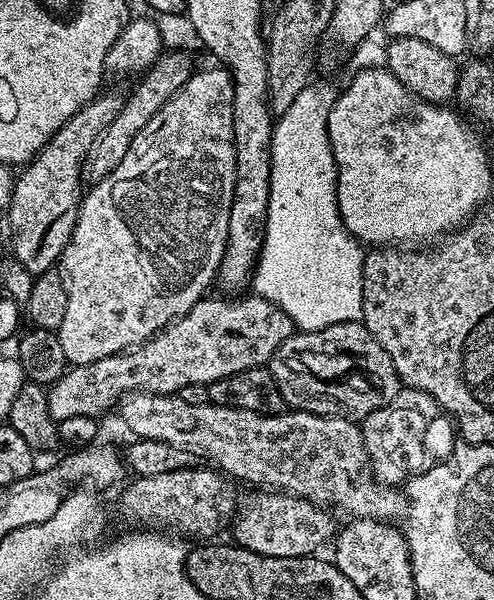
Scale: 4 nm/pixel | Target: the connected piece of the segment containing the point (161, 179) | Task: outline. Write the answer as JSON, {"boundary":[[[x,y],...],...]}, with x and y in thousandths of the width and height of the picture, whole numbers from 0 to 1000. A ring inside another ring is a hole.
{"boundary":[[[429,108],[417,118],[393,117],[391,123],[364,148],[344,162],[306,202],[273,222],[273,235],[251,257],[241,275],[217,288],[198,305],[186,307],[170,320],[164,345],[156,350],[156,367],[144,395],[132,408],[119,433],[121,443],[148,445],[136,452],[136,515],[128,522],[128,542],[117,545],[115,567],[128,575],[134,607],[158,612],[184,602],[200,602],[219,592],[241,592],[263,578],[275,578],[294,565],[318,557],[352,532],[385,518],[417,490],[415,485],[439,465],[439,450],[447,447],[451,422],[464,393],[464,363],[472,340],[472,310],[480,305],[480,248],[472,242],[472,132],[445,108]]]}

